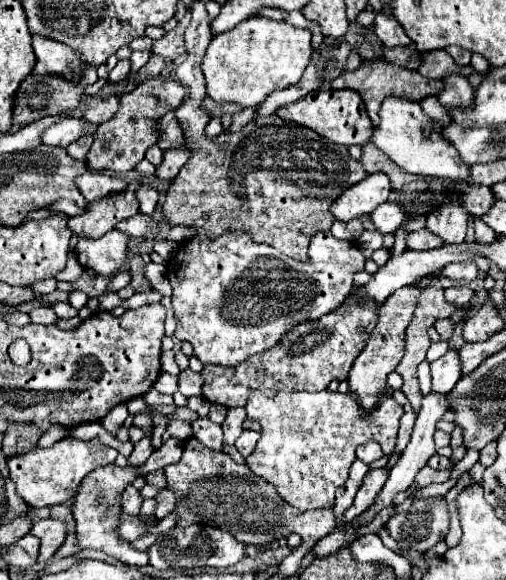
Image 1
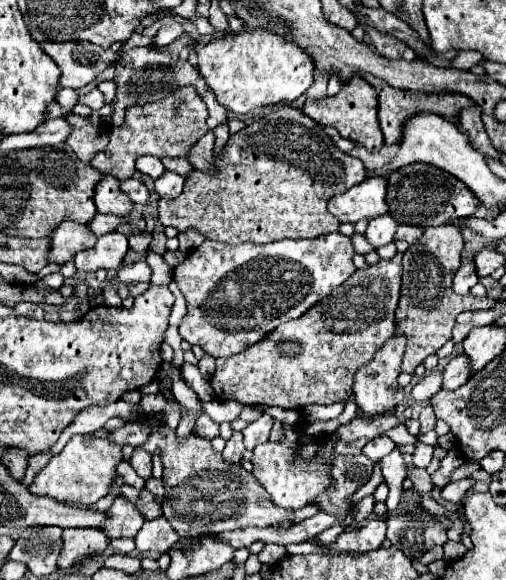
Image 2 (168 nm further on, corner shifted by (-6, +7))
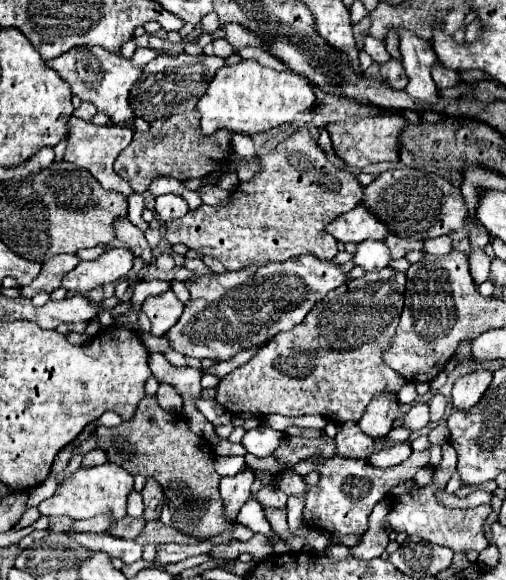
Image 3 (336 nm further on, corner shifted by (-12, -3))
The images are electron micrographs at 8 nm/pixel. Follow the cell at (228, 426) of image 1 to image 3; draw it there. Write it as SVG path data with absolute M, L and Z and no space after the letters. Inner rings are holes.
M250 468L234 474L234 476L224 476L220 480L220 496L226 506L226 516L236 518L240 508L246 504L250 498L250 486L252 486L254 474Z

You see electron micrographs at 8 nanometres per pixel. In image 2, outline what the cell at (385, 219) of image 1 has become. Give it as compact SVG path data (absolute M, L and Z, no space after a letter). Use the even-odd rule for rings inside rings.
M390 214L378 216L372 222L368 222L368 228L364 232L364 238L372 244L374 250L378 250L380 246L386 246L394 240L394 230L396 230L396 220Z

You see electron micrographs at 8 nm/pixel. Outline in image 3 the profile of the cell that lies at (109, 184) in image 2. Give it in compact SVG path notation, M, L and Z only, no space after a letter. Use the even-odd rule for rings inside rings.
M118 218L112 224L112 228L114 228L116 238L122 240L132 250L132 254L140 256L144 262L150 262L152 250L150 250L148 242L146 242L146 238L144 238L144 234L142 234L142 230L138 226L134 226L128 218Z

